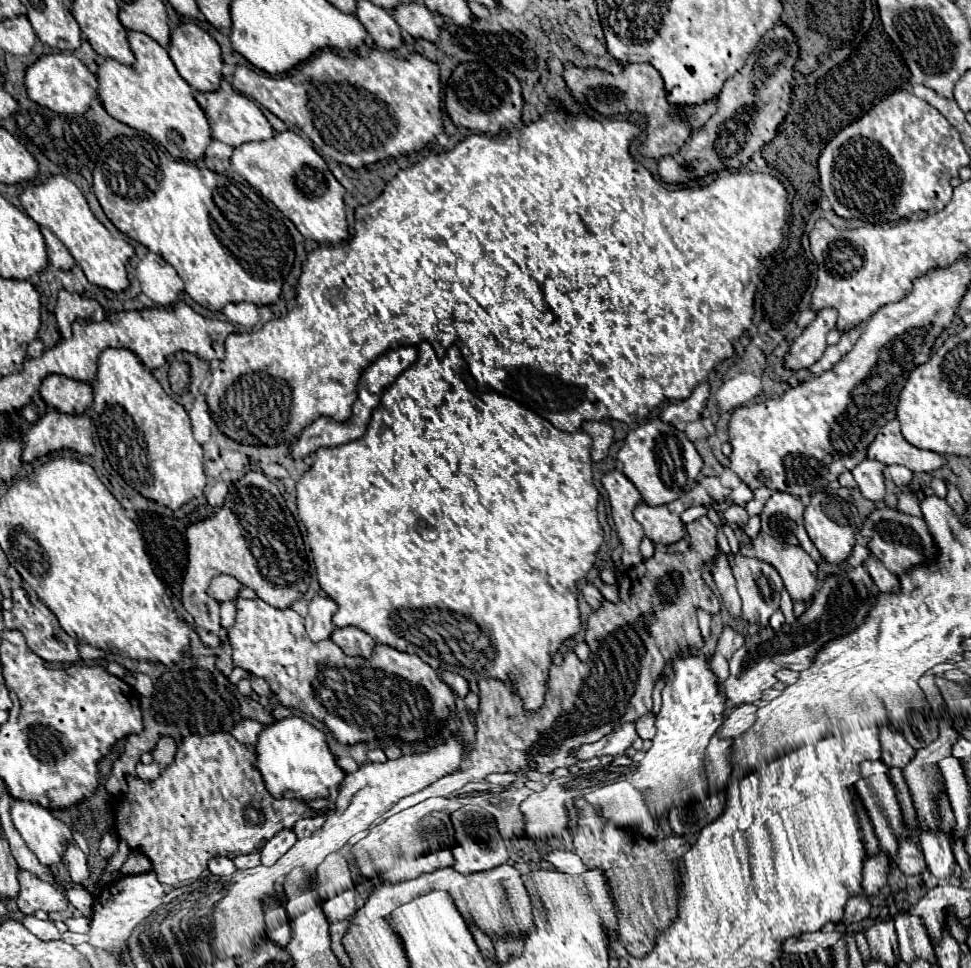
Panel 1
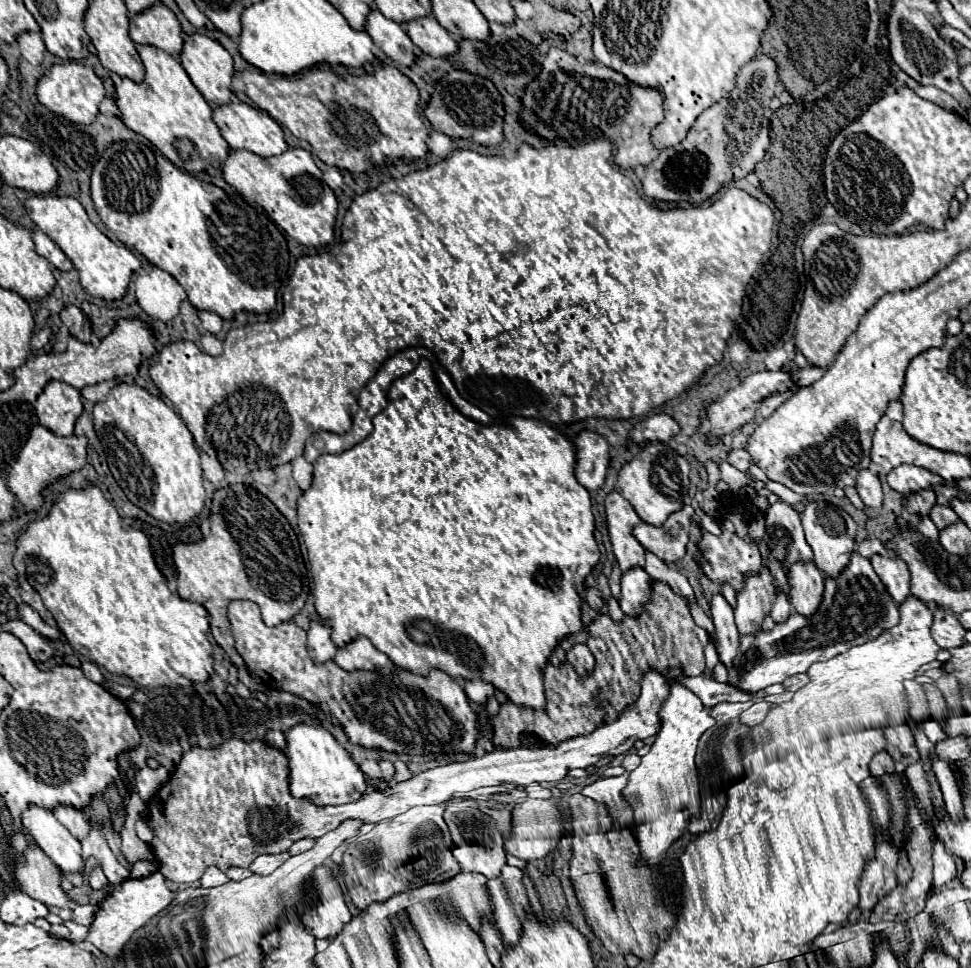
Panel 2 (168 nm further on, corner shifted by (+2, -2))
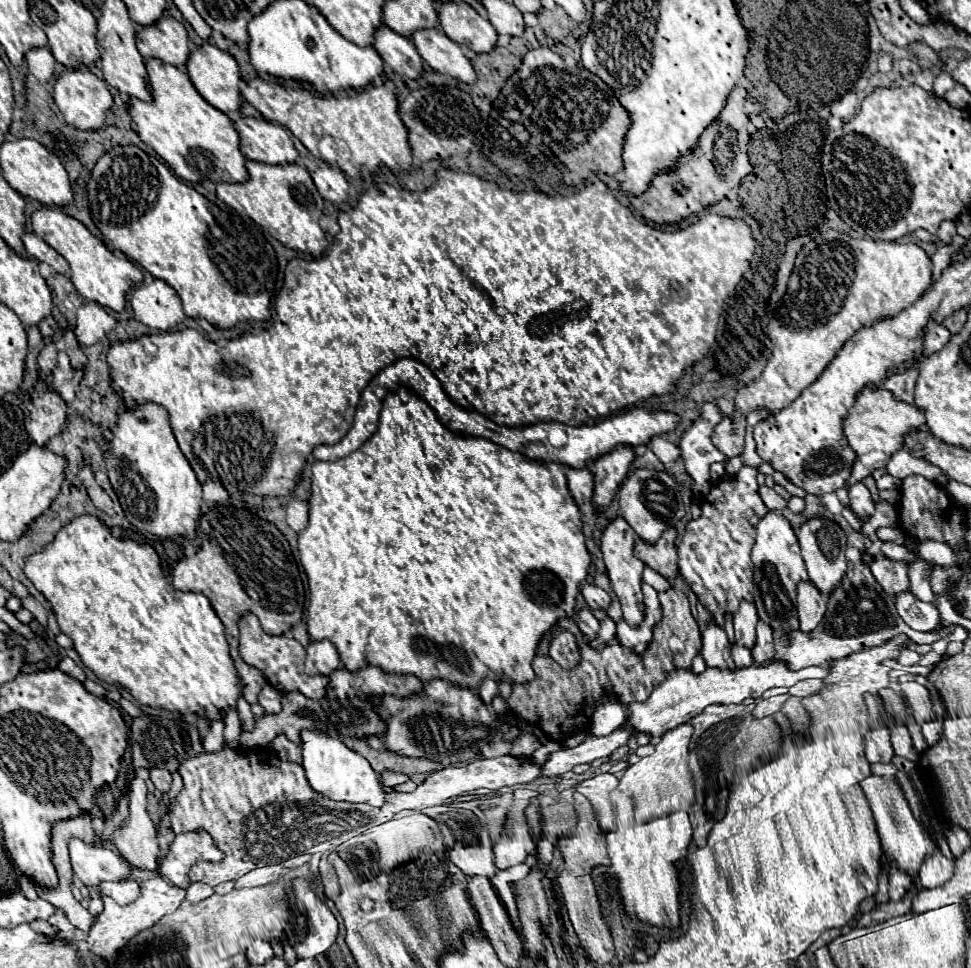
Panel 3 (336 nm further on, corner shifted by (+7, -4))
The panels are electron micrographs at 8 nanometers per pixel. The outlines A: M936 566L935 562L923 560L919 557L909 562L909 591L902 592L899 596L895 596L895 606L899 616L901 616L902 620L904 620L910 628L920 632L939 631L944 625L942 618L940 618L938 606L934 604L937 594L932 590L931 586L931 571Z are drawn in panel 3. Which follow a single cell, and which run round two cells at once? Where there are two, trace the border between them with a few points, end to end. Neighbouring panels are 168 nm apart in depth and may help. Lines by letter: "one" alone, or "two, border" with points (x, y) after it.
A: two, border (908, 591), (911, 591), (923, 601), (934, 601)

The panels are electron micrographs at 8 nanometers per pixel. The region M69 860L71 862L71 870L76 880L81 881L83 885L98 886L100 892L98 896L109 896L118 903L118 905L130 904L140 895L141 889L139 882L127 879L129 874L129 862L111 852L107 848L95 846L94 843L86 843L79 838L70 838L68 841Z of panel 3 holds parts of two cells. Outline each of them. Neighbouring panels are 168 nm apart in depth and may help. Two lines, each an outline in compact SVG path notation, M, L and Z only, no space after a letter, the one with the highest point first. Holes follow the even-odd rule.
M79 838L68 841L71 870L83 885L98 886L104 881L127 879L129 862L107 848L86 843Z
M131 879L119 881L104 881L98 884L100 892L98 896L109 896L118 903L118 905L130 904L140 895L141 889L139 882Z

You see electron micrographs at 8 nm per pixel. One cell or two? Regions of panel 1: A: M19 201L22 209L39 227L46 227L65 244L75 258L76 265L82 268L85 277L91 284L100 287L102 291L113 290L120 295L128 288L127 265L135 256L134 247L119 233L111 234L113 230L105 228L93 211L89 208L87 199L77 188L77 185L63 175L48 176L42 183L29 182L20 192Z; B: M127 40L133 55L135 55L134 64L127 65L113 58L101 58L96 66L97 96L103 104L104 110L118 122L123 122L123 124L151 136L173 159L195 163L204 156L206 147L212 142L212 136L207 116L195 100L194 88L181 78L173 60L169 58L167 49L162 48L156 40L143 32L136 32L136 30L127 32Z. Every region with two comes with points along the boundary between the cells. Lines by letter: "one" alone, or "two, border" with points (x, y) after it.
A: one
B: one

